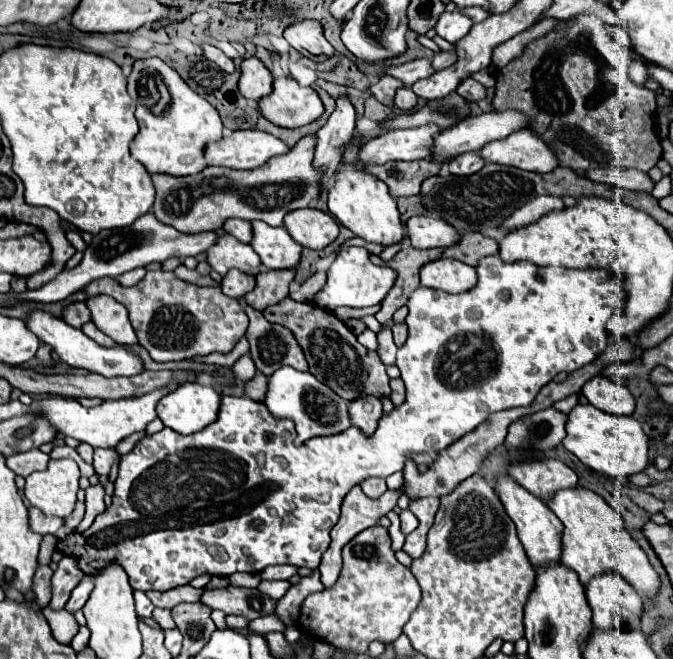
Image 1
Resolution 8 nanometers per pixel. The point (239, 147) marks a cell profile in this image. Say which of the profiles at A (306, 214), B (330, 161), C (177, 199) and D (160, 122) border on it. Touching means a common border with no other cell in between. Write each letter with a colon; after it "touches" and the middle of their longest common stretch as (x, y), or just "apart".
A: apart
B: apart
C: touches (250, 168)
D: touches (206, 144)

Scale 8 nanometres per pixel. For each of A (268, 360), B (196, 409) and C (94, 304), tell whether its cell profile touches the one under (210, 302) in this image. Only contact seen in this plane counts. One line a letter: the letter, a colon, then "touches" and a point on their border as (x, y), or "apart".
A: touches (244, 313)
B: apart
C: touches (124, 307)

